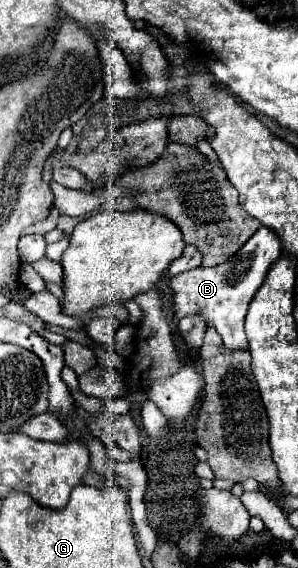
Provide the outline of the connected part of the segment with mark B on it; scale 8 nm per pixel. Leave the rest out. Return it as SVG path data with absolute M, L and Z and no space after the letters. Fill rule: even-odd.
M262 226L242 246L242 250L234 254L230 260L226 260L224 264L216 268L196 268L170 278L172 292L174 292L174 316L182 318L186 314L200 312L206 324L212 324L218 330L226 348L234 348L234 350L246 348L248 340L244 334L244 316L248 304L256 294L256 288L262 286L272 262L278 260L280 252L282 252L280 236L274 230Z

